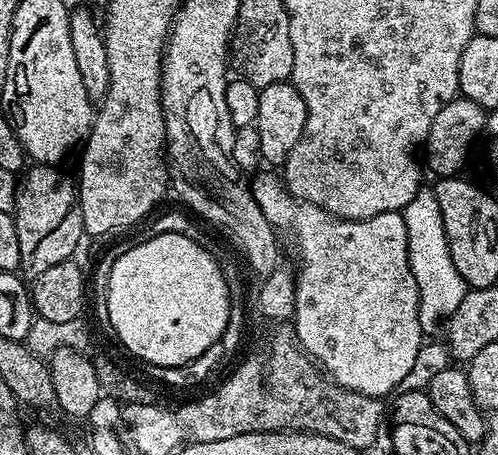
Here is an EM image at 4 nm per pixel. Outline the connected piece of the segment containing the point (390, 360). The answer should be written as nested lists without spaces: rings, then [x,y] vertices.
[[[279,174],[259,175],[255,176],[255,178],[257,177],[256,180],[251,180],[250,186],[252,195],[258,201],[262,213],[266,213],[266,217],[271,221],[273,227],[277,229],[289,227],[292,230],[293,237],[296,238],[297,245],[300,246],[300,271],[295,272],[296,310],[294,312],[294,324],[296,323],[296,327],[294,326],[294,338],[296,342],[304,348],[304,354],[315,361],[320,370],[339,387],[345,387],[347,391],[362,393],[363,395],[388,397],[388,394],[395,387],[399,388],[403,384],[404,378],[414,369],[414,361],[418,357],[422,342],[422,332],[418,321],[418,305],[420,304],[418,301],[418,285],[414,281],[414,273],[410,269],[410,261],[408,260],[406,221],[403,214],[398,211],[391,211],[390,213],[375,215],[369,219],[336,219],[324,212],[321,207],[295,199],[288,192],[288,188],[284,186]]]

